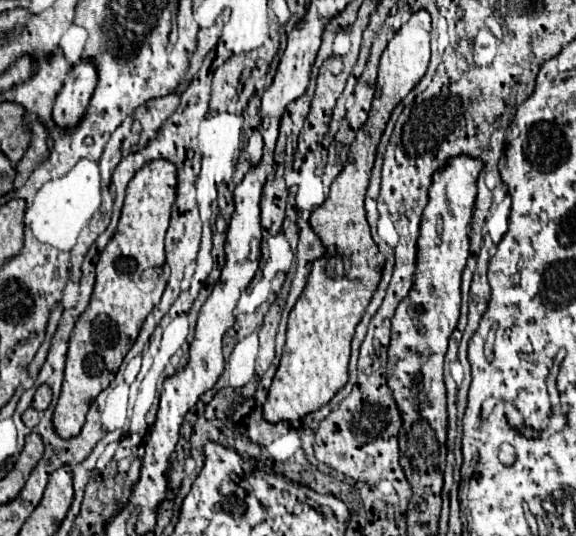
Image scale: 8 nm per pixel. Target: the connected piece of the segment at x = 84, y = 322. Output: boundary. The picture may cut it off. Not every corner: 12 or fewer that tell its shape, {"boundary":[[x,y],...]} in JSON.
{"boundary":[[178,169],[128,183],[70,335],[54,427],[80,435],[166,289]]}

